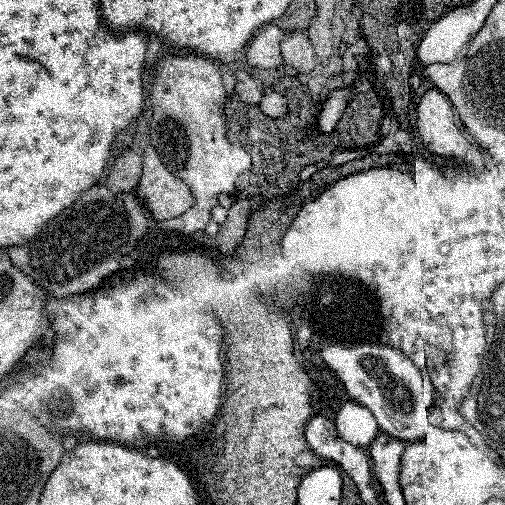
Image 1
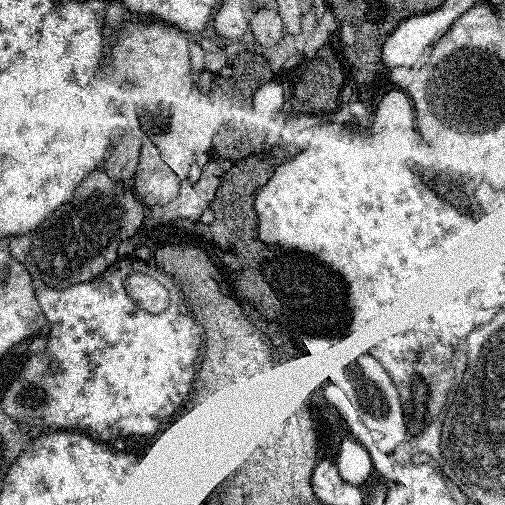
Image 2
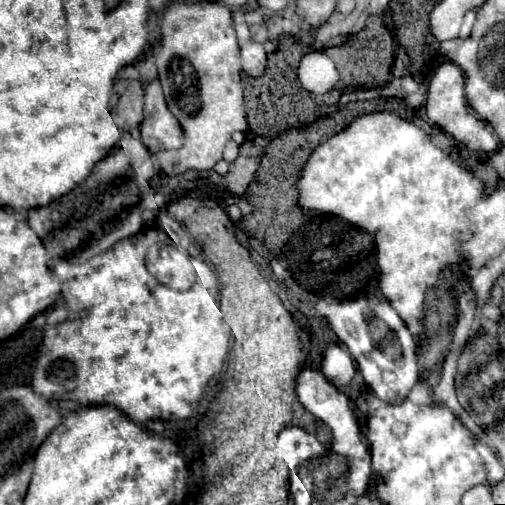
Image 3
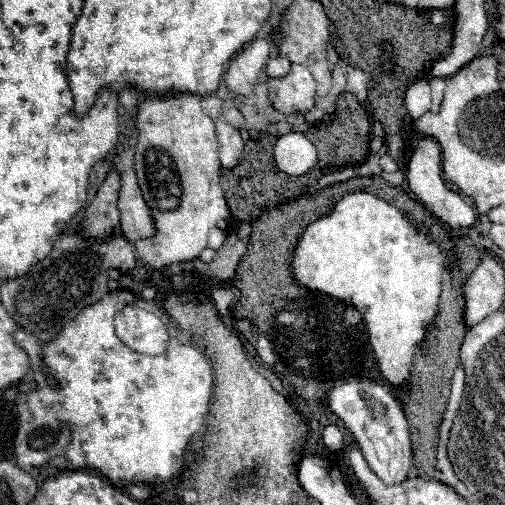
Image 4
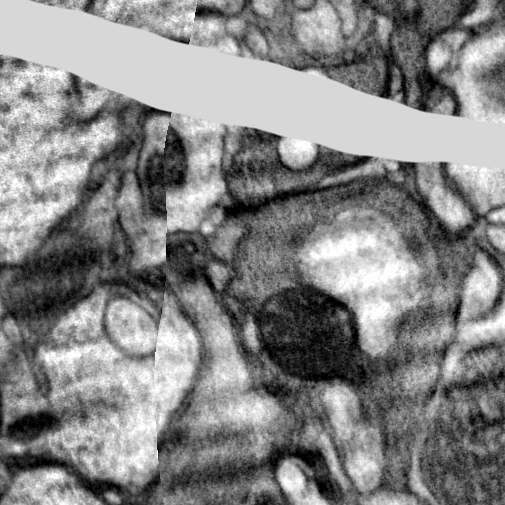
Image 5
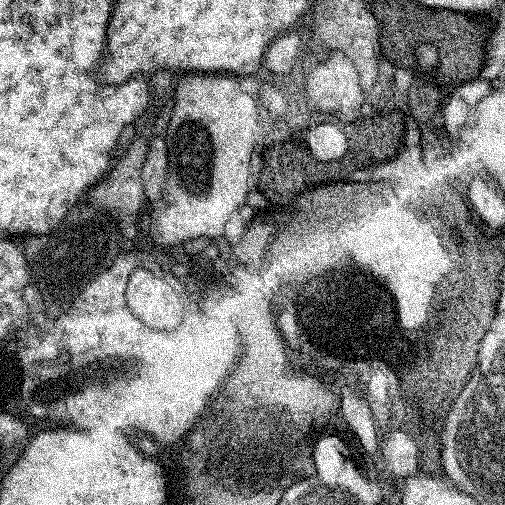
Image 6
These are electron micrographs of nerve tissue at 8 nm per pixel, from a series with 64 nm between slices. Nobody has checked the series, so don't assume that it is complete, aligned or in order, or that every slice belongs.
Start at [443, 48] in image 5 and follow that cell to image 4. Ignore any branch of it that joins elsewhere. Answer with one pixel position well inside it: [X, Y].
[417, 101]

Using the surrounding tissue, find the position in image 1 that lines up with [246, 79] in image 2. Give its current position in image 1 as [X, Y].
[284, 112]

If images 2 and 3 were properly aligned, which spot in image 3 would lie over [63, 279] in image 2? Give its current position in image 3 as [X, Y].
[82, 248]

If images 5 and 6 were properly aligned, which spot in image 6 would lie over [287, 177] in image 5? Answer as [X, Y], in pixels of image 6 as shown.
[317, 170]

